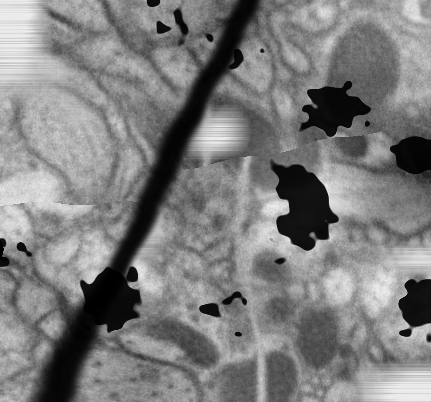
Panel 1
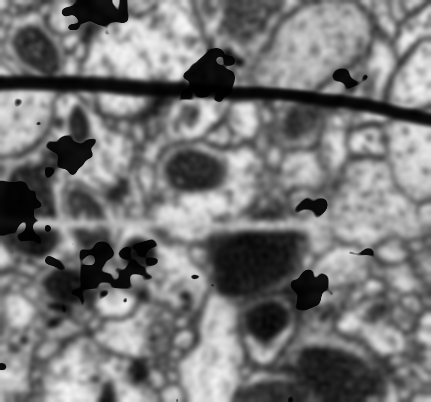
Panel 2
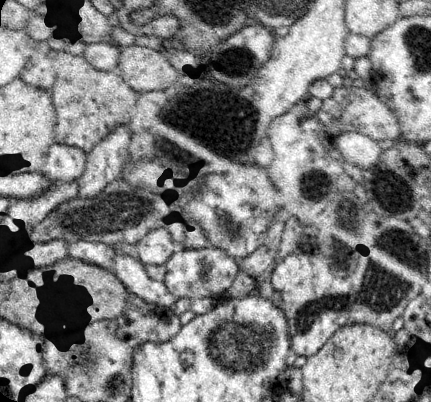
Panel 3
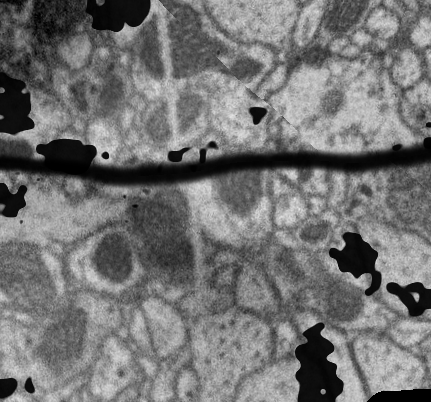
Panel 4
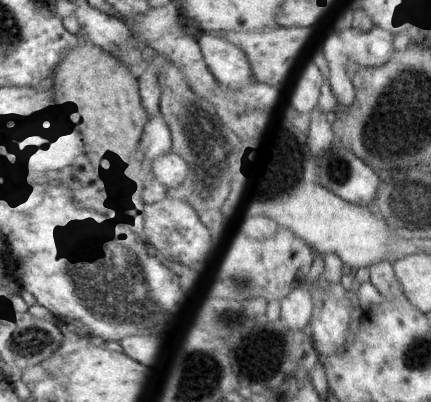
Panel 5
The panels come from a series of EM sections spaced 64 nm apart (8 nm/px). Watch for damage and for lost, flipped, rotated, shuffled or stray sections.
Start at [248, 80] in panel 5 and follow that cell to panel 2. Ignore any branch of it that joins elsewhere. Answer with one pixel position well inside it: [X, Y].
[368, 141]

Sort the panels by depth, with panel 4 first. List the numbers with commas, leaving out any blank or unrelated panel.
4, 2, 3, 1, 5

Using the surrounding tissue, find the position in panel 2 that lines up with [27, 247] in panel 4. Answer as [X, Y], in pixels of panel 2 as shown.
[241, 398]

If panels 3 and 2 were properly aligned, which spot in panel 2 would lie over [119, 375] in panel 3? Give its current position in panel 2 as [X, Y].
[211, 18]

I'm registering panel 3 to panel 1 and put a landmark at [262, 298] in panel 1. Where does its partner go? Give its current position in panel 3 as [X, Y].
[333, 213]

